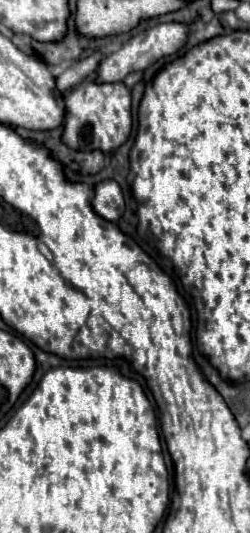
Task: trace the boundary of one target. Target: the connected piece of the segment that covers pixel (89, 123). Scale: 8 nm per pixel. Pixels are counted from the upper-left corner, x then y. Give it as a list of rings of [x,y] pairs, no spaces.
[[[85,78],[71,94],[65,96],[65,122],[61,140],[71,150],[91,152],[101,150],[105,154],[115,152],[127,142],[131,134],[131,94],[123,82],[95,84],[93,78]]]

